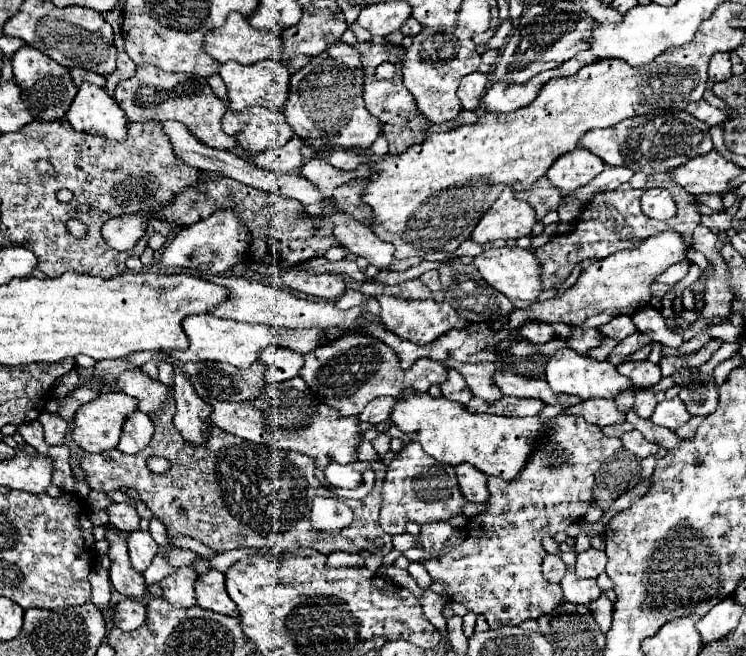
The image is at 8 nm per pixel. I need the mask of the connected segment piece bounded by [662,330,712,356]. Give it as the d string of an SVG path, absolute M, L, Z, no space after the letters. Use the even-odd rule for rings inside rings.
M700 330L698 336L694 336L692 340L684 342L680 348L662 348L662 356L668 356L668 354L690 354L696 352L701 349L704 344L708 344L706 340L712 340L712 338L708 336L706 330Z

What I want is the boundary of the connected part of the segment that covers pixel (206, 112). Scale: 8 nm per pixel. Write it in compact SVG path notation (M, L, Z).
M140 66L130 80L122 80L114 92L116 102L126 112L130 122L164 122L178 120L190 128L190 132L204 144L220 150L232 150L236 140L222 130L222 116L226 104L212 92L206 78L188 76L188 74L166 74L154 66Z

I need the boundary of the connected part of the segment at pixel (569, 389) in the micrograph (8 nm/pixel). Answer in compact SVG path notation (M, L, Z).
M562 348L558 352L552 354L552 358L548 360L546 364L546 380L550 384L550 388L560 394L574 394L574 396L580 396L584 400L588 398L614 398L620 390L626 390L626 388L634 388L626 376L618 374L618 370L608 364L608 362L598 362L598 360L592 360L588 358L586 354L578 354L570 348Z

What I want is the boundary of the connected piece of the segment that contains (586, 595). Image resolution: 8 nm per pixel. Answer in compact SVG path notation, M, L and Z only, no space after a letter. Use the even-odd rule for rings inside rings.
M566 572L560 586L564 590L564 600L572 602L572 604L590 604L592 600L596 600L602 594L596 580L578 578L574 572Z

